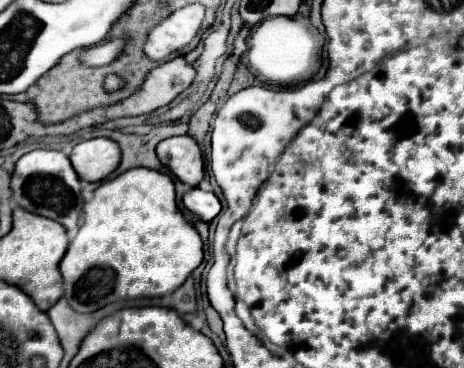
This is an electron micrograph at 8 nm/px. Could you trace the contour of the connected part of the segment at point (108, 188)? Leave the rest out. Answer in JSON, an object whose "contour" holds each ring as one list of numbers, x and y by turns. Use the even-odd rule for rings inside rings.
{"contour":[[131,168,113,180,101,182,83,212,85,224,69,244,59,264,63,276,63,296,75,312,95,312,97,308,117,300,167,296,175,292,203,260,201,236,179,212,175,186,167,174,149,168]]}

